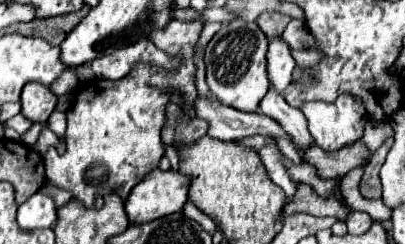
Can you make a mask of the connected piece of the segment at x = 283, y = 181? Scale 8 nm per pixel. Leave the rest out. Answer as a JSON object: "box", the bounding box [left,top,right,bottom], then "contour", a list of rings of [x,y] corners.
{"box":[257,146,296,200],"contour":[[[267,146],[257,151],[260,154],[261,160],[274,184],[280,186],[286,198],[290,200],[296,192],[295,180],[292,180],[283,163],[284,156],[273,146]]]}

